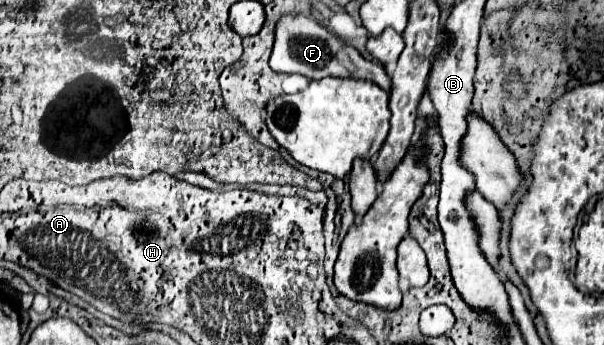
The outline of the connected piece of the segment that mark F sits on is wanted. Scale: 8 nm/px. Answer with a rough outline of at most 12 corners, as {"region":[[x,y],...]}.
{"region":[[308,16],[276,24],[270,68],[364,78],[390,92],[390,76]]}

